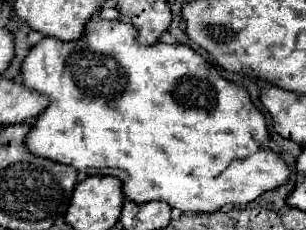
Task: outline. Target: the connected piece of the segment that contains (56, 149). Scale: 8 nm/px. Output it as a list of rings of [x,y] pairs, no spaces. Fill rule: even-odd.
[[[93,17],[89,23],[85,23],[85,33],[77,41],[59,41],[51,37],[43,37],[37,45],[31,47],[29,55],[21,63],[21,75],[23,75],[23,85],[27,89],[33,89],[49,99],[49,107],[37,115],[35,125],[25,137],[25,147],[37,157],[45,157],[63,165],[73,167],[79,173],[89,173],[89,169],[105,169],[105,167],[115,167],[125,171],[125,185],[123,193],[127,199],[135,203],[149,203],[149,201],[165,201],[169,207],[179,209],[181,213],[213,213],[219,211],[223,205],[247,205],[253,199],[257,199],[261,193],[275,189],[283,185],[289,179],[289,169],[287,165],[279,159],[275,151],[269,149],[269,133],[267,133],[267,121],[261,115],[261,111],[251,103],[249,93],[225,81],[215,67],[205,63],[201,55],[197,55],[189,45],[181,43],[163,43],[157,41],[153,45],[139,45],[135,41],[137,29],[131,23],[123,21],[105,21]]]

